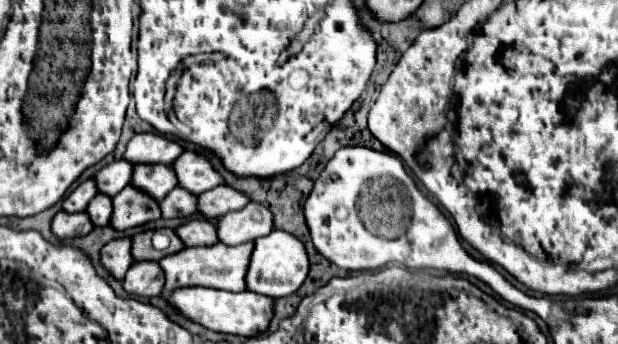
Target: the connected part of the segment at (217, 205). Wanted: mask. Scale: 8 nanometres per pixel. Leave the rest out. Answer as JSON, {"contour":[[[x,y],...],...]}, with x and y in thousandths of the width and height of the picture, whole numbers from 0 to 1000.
{"contour":[[[354,538],[341,555],[322,567],[322,613],[338,637],[354,637],[371,613],[393,608],[406,578],[393,567],[393,555],[380,555],[371,538]]]}

